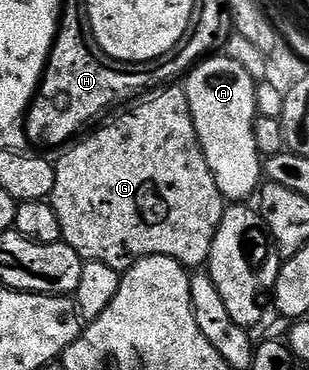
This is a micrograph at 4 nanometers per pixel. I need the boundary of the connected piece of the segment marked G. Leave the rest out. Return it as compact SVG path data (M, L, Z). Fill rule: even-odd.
M168 85L152 98L156 97L157 99L142 104L137 111L132 111L129 115L114 120L109 127L94 132L89 139L81 138L79 142L72 145L77 145L77 147L69 146L63 152L65 155L61 159L55 160L56 176L54 177L54 189L50 196L50 202L54 213L58 213L58 225L62 225L63 242L69 243L87 262L110 265L110 269L121 273L127 271L137 259L145 259L151 255L170 257L181 263L186 269L196 269L207 264L208 254L214 245L214 237L218 233L218 225L222 221L226 206L226 200L215 183L215 175L211 171L210 165L207 164L206 157L203 156L203 149L200 148L198 133L195 132L194 121L191 119L190 101L187 100L185 88L180 85Z

